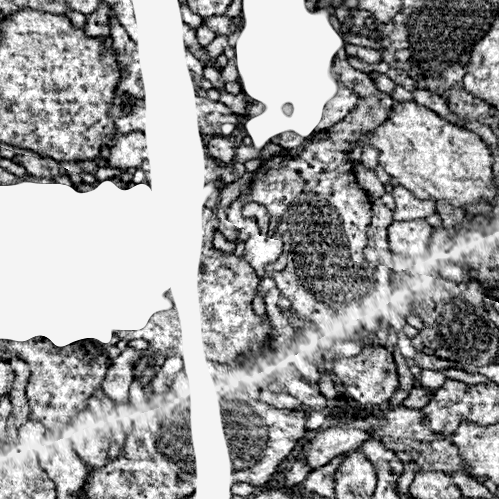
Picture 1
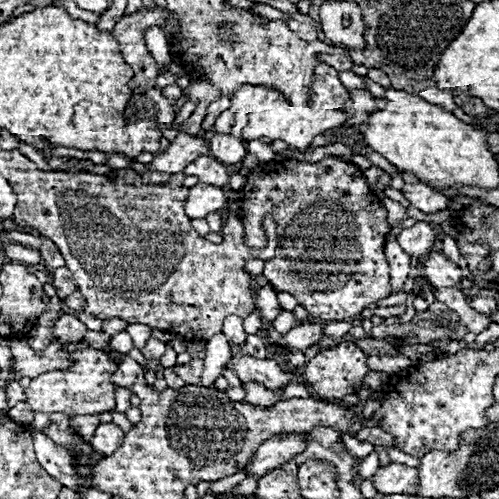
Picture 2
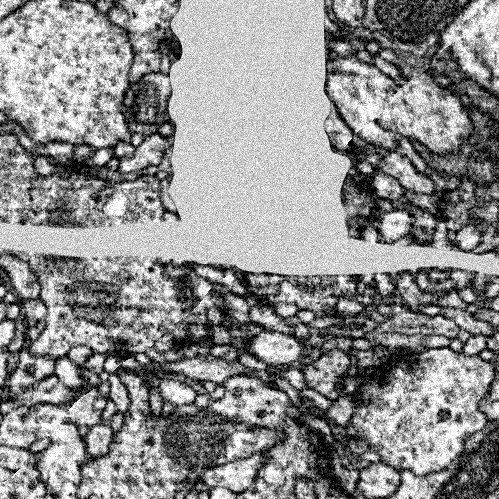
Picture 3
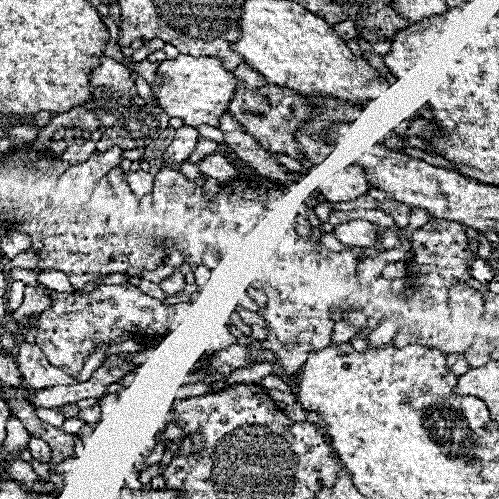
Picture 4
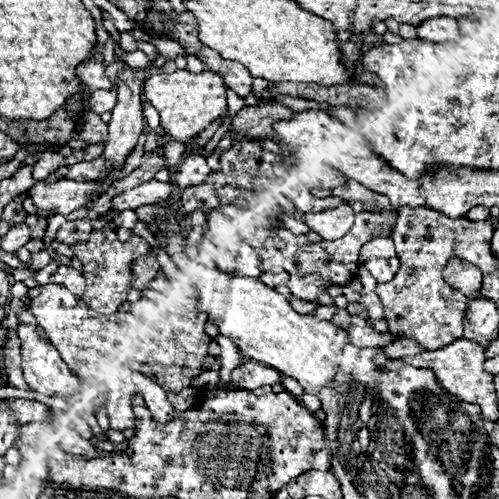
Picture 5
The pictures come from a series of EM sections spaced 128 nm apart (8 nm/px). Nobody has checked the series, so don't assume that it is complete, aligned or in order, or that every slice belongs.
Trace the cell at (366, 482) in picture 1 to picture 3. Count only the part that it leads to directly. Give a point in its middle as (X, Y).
(304, 491)

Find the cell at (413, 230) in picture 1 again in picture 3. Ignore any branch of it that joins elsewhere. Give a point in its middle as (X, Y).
(399, 224)

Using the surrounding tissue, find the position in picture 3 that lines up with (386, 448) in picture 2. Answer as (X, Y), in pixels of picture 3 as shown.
(378, 452)

